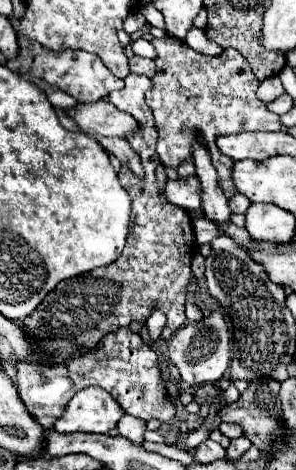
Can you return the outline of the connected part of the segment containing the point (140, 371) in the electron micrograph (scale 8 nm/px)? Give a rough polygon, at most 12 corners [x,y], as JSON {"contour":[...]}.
{"contour":[[130,328],[62,364],[18,362],[18,394],[52,430],[72,396],[104,388],[172,424],[156,352]]}

